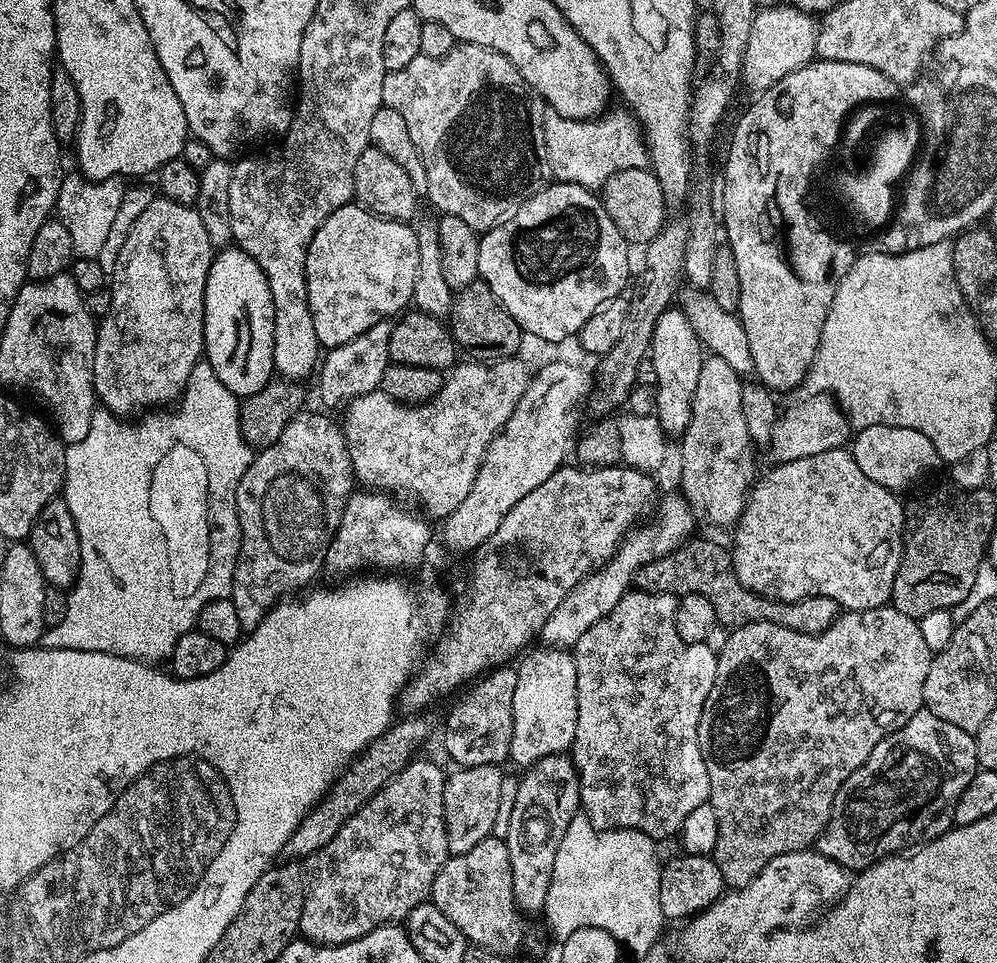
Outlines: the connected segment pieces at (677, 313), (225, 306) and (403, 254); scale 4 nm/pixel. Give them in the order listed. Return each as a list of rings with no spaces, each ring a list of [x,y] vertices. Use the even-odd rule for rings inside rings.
[[[679,306],[665,309],[654,326],[650,366],[656,375],[654,415],[669,437],[679,437],[686,430],[686,426],[690,426],[694,389],[698,387],[698,370],[702,370],[705,355],[705,349],[694,334],[694,326],[690,326],[684,309]]]
[[[229,246],[212,257],[210,274],[206,278],[204,295],[204,356],[206,363],[214,366],[222,386],[237,398],[253,396],[266,386],[274,376],[274,298],[270,298],[270,282],[262,274],[262,266],[241,248]]]
[[[355,202],[334,210],[314,234],[306,254],[306,290],[314,318],[314,334],[318,334],[321,349],[342,346],[370,330],[379,320],[403,313],[412,304],[417,274],[418,238],[411,223],[376,216]]]

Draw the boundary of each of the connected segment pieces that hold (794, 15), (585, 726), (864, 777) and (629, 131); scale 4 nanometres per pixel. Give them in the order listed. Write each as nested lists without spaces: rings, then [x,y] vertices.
[[[782,2],[776,8],[761,7],[750,26],[750,38],[746,41],[744,64],[740,68],[743,83],[755,90],[763,90],[777,84],[786,74],[794,74],[802,66],[817,59],[816,30],[818,24],[809,13]]]
[[[629,590],[610,610],[606,618],[594,622],[582,638],[578,638],[574,655],[576,657],[576,697],[578,698],[578,722],[574,730],[574,742],[570,749],[570,759],[576,766],[580,781],[581,809],[588,811],[586,819],[593,828],[607,830],[610,828],[633,828],[636,832],[649,836],[652,840],[663,842],[667,836],[675,837],[680,831],[682,822],[698,806],[708,803],[710,778],[706,774],[706,762],[702,758],[702,750],[698,742],[698,726],[702,718],[702,710],[710,690],[714,686],[717,653],[711,652],[703,644],[687,644],[678,638],[678,630],[674,622],[677,597],[671,592],[642,592]]]
[[[921,710],[897,732],[892,732],[878,746],[874,754],[838,790],[832,813],[824,833],[814,845],[815,851],[838,862],[849,873],[864,871],[872,848],[864,848],[870,838],[882,832],[902,812],[924,804],[938,792],[958,794],[962,786],[970,786],[970,778],[978,771],[976,737],[950,722],[942,722],[934,713]]]
[[[551,110],[545,111],[546,158],[553,181],[600,190],[618,170],[649,167],[648,146],[639,123],[627,111],[612,111],[593,116],[591,120],[575,120]]]

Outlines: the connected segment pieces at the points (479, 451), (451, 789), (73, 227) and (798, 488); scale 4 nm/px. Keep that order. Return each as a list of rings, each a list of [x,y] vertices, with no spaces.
[[[520,358],[468,363],[472,364],[457,363],[445,375],[442,390],[425,404],[399,404],[390,394],[379,390],[347,401],[342,419],[344,437],[355,479],[359,483],[361,480],[365,489],[413,496],[424,507],[423,515],[436,522],[462,506],[466,494],[470,494],[470,486],[474,486],[484,451],[504,429],[510,414],[514,414],[514,406],[518,406],[520,396],[526,394],[530,379],[530,368],[528,372]]]
[[[487,764],[486,766],[474,766],[473,768],[457,767],[456,773],[449,775],[444,781],[444,821],[446,822],[446,842],[449,853],[469,852],[478,846],[486,837],[493,835],[495,819],[500,809],[498,798],[501,797],[501,783],[505,776],[501,765]]]
[[[74,173],[61,179],[59,196],[56,199],[55,213],[70,233],[71,248],[77,259],[97,259],[110,234],[111,223],[118,214],[119,203],[126,190],[125,181],[114,177],[91,181],[83,175]]]
[[[847,447],[826,450],[822,454],[810,454],[810,458],[798,458],[785,464],[777,463],[764,477],[753,483],[749,493],[748,502],[744,505],[744,512],[734,525],[736,537],[730,543],[732,565],[736,571],[738,582],[760,596],[770,596],[773,600],[801,600],[807,596],[829,596],[839,604],[841,609],[861,612],[871,608],[885,607],[891,601],[894,578],[898,574],[900,555],[904,549],[904,509],[903,503],[899,504],[897,493],[890,491],[886,486],[878,486],[878,482],[866,478],[854,462],[851,451]]]

